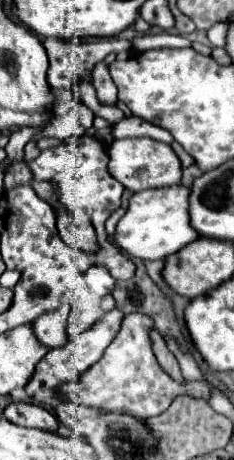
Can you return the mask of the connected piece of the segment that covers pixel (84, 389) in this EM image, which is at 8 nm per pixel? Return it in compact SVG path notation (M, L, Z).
M130 313L124 317L122 327L114 341L104 351L102 359L94 363L88 371L84 371L76 381L62 383L54 389L54 395L62 401L74 401L86 407L98 407L106 411L124 411L142 419L156 417L158 413L164 413L170 407L170 401L182 393L190 393L192 397L208 399L210 389L206 383L192 381L186 385L176 383L162 367L158 365L152 341L149 337L150 330L154 327L154 321L144 313Z

